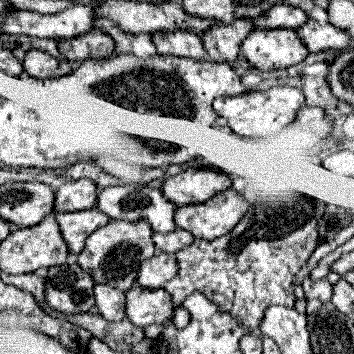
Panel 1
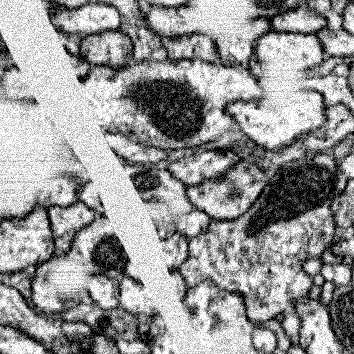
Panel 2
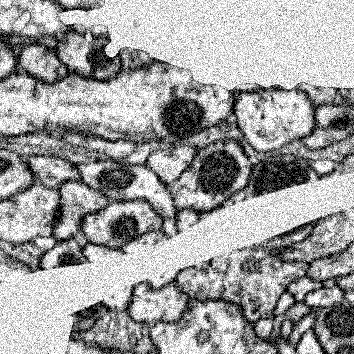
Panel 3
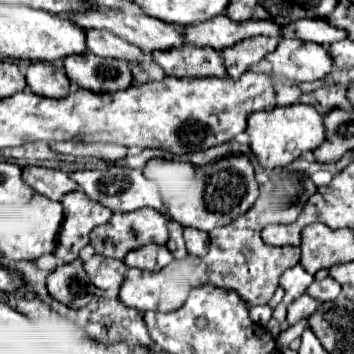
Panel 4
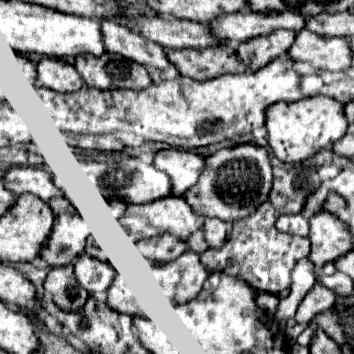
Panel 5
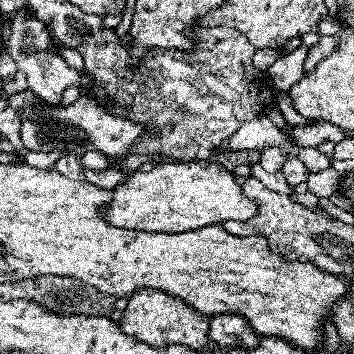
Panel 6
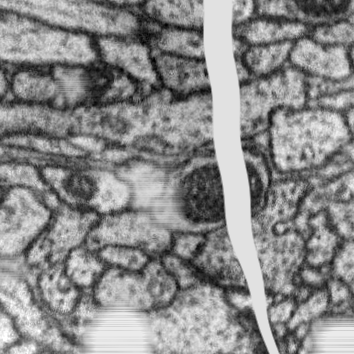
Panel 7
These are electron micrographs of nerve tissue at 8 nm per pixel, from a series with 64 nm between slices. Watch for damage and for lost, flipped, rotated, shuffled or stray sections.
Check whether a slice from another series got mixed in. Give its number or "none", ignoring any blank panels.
6

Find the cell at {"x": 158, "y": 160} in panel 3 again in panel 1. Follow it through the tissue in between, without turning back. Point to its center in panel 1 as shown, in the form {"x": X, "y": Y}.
{"x": 193, "y": 187}

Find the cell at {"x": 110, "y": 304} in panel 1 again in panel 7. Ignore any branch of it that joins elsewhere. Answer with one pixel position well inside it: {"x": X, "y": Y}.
{"x": 84, "y": 269}

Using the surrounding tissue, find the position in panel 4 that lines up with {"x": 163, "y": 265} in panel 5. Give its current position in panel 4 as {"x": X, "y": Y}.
{"x": 149, "y": 273}

